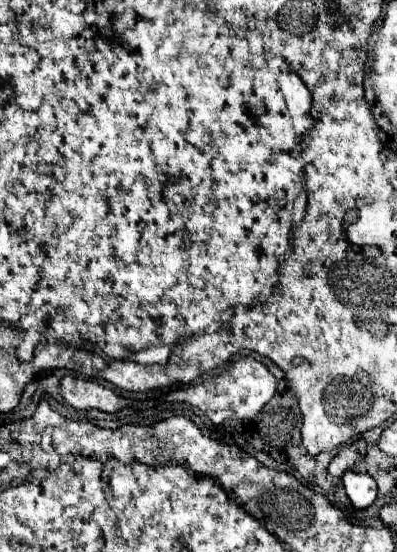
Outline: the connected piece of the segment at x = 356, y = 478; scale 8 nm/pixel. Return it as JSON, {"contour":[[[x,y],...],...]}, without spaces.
{"contour":[[[347,471],[343,475],[345,491],[355,509],[367,509],[377,499],[377,483],[369,475]]]}

